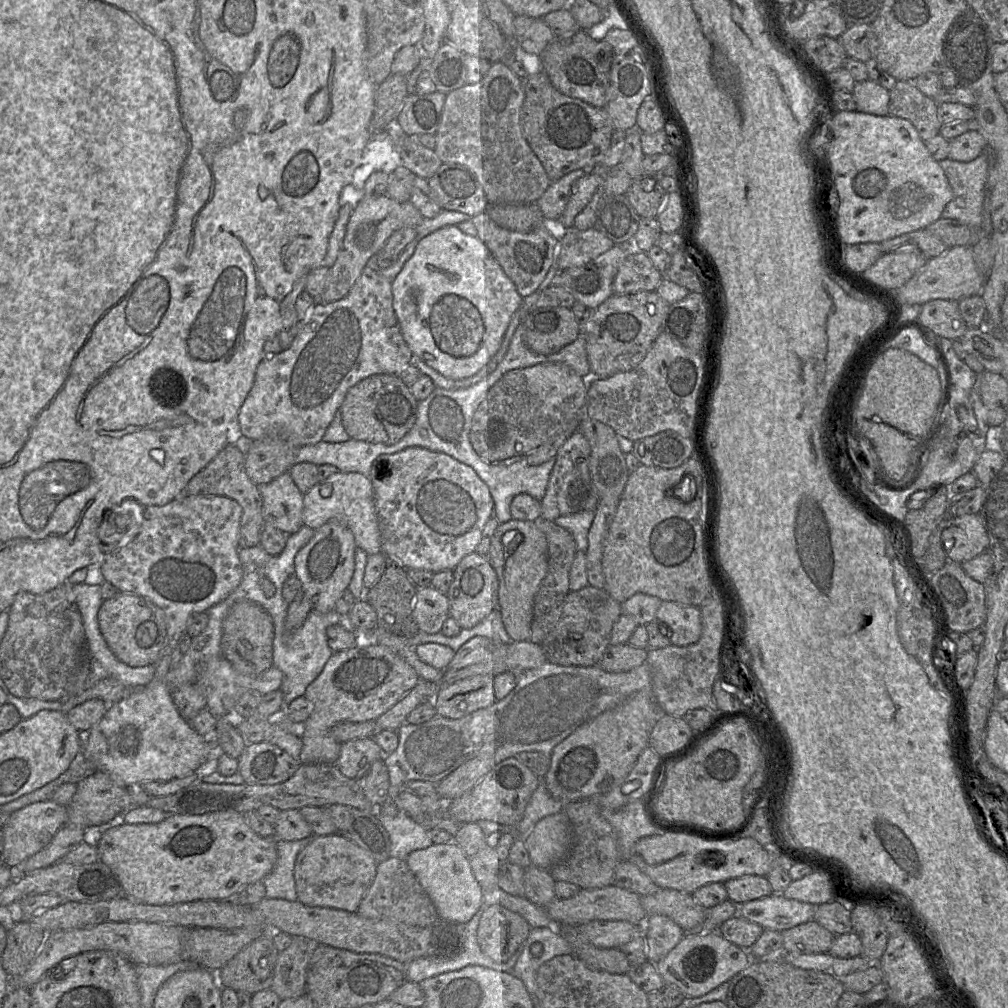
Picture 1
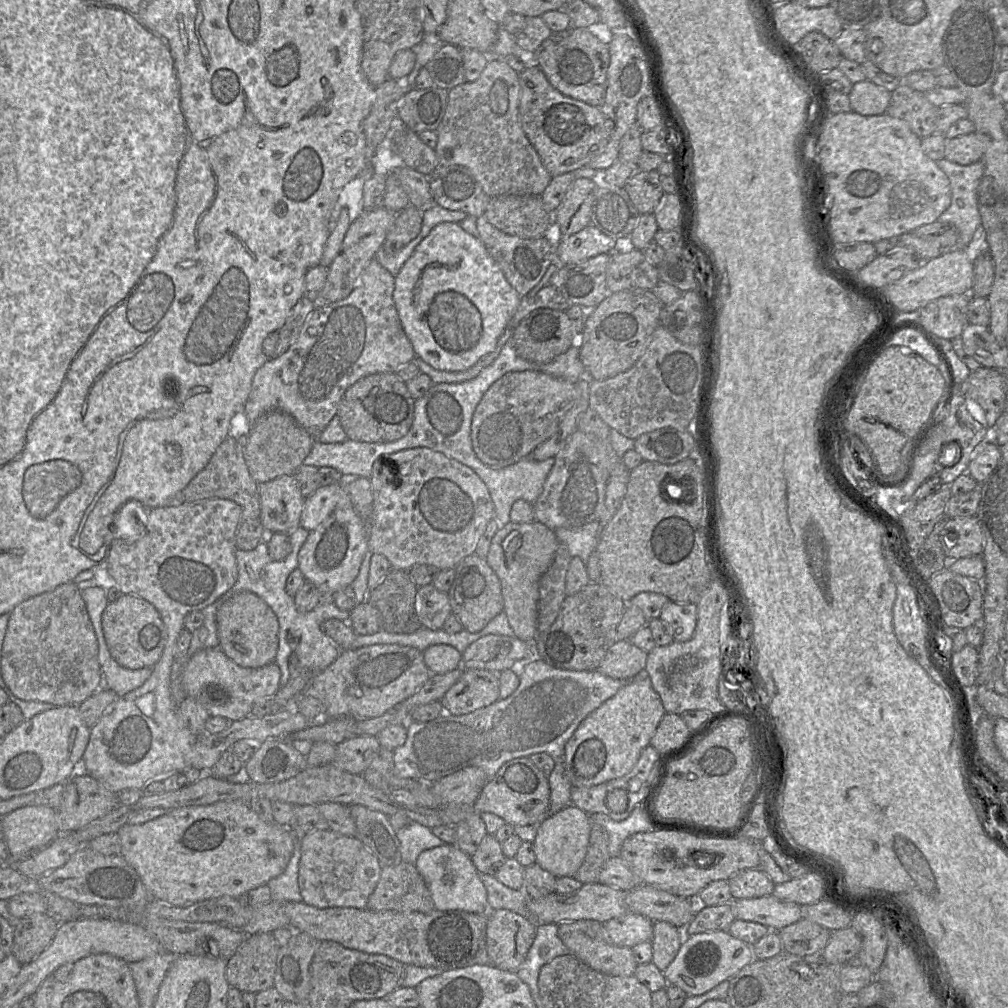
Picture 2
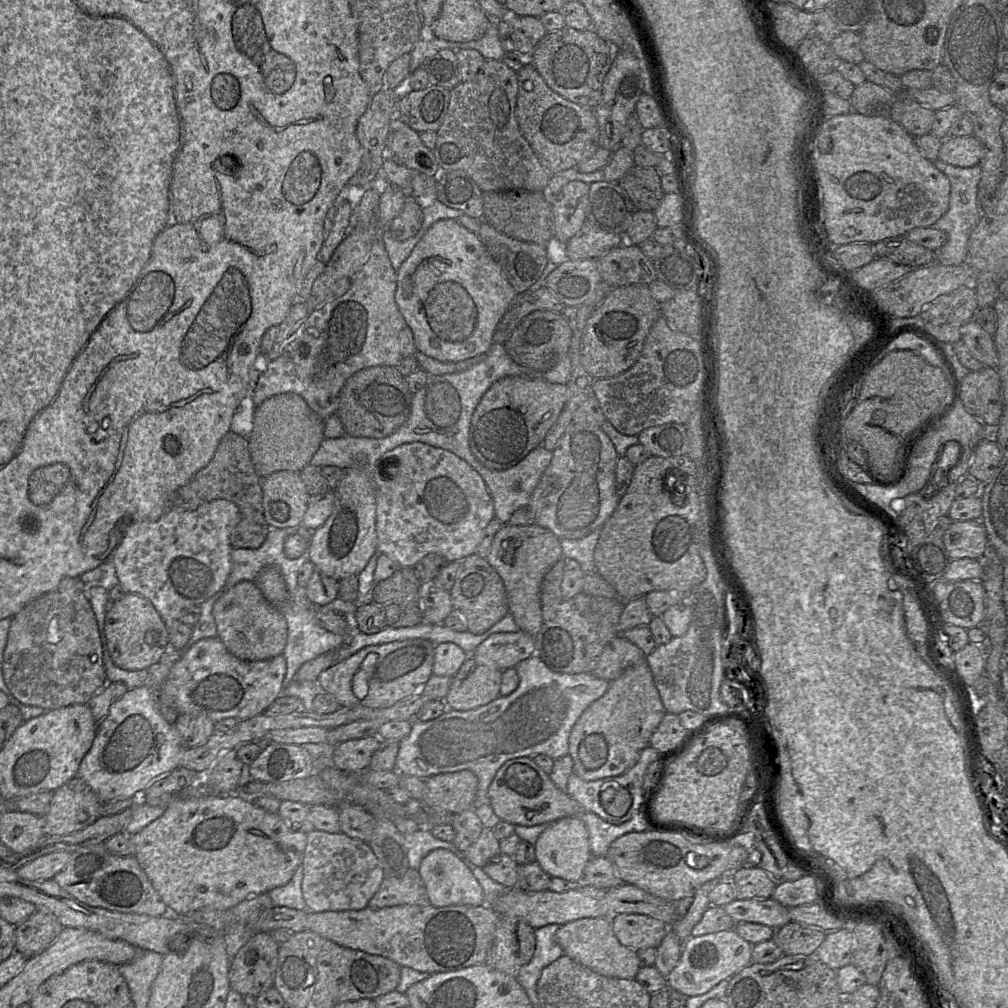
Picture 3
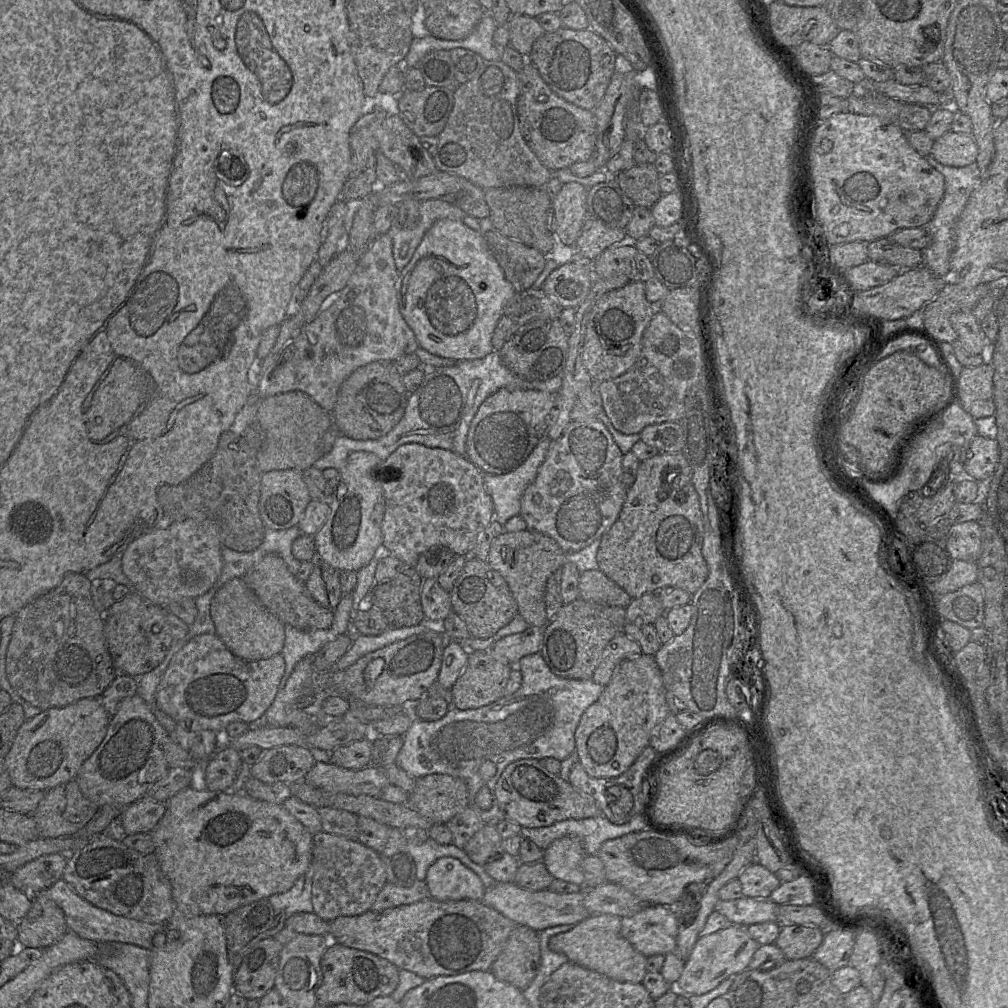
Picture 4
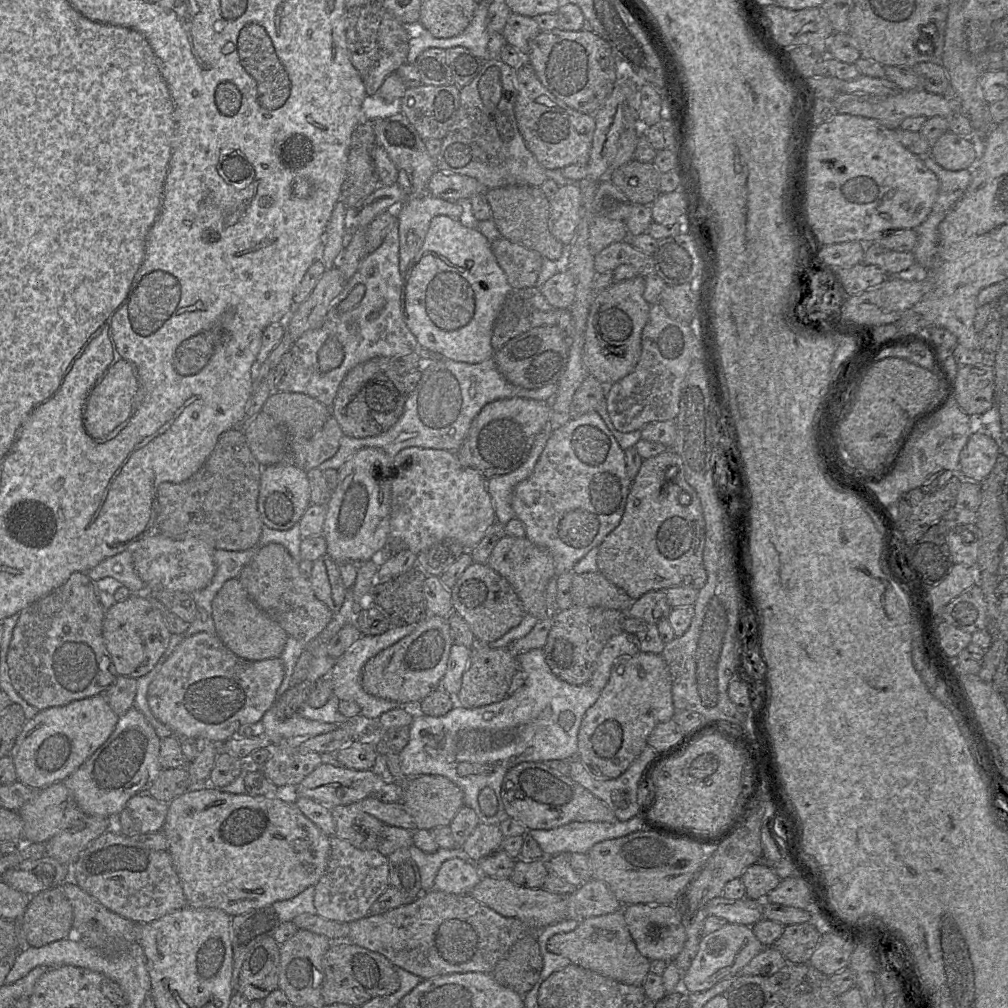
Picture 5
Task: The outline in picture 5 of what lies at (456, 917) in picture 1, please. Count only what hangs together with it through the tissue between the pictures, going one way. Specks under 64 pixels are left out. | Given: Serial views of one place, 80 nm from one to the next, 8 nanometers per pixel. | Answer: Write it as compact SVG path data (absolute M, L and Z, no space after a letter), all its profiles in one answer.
M450 858L439 868L434 889L452 894L469 894L482 876L477 865L460 858Z

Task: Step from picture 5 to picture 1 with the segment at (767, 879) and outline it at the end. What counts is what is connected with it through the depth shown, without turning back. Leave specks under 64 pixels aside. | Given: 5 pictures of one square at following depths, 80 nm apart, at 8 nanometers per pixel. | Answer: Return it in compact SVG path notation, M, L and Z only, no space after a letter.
M746 875L724 883L728 899L737 905L764 898L773 894L765 876Z

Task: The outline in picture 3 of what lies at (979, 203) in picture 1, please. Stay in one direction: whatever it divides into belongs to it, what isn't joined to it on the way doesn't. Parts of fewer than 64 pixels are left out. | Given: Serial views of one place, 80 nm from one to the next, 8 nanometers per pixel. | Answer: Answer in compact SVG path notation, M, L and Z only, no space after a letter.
M940 159L932 162L940 171L947 175L951 185L949 208L933 225L936 229L945 231L948 236L947 242L935 251L935 261L943 265L960 265L966 262L970 235L981 218L977 196L982 170L979 164L973 167L958 167Z

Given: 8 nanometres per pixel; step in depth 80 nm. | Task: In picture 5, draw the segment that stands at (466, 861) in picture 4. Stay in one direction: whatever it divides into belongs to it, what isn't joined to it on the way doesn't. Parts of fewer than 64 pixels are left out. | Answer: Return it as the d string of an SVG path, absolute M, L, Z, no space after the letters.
M411 845L409 848L410 855L415 861L420 877L423 892L435 890L434 881L437 872L443 862L450 858L460 858L469 863L474 863L470 856L461 848L461 846L456 846L452 849L438 848L434 853L425 853L415 845Z

